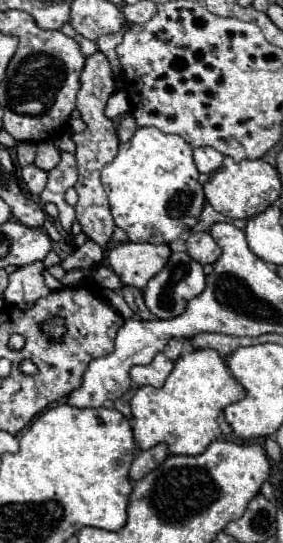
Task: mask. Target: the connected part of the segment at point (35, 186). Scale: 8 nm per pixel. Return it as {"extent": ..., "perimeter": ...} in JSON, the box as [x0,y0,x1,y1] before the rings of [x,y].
{"extent":[23,165,47,195],"perimeter":[[[27,165],[25,169],[23,169],[23,179],[25,179],[25,183],[27,183],[27,187],[29,187],[29,191],[33,193],[33,195],[39,195],[43,189],[45,189],[45,183],[47,183],[47,171],[45,169],[39,169],[37,165]]]}

